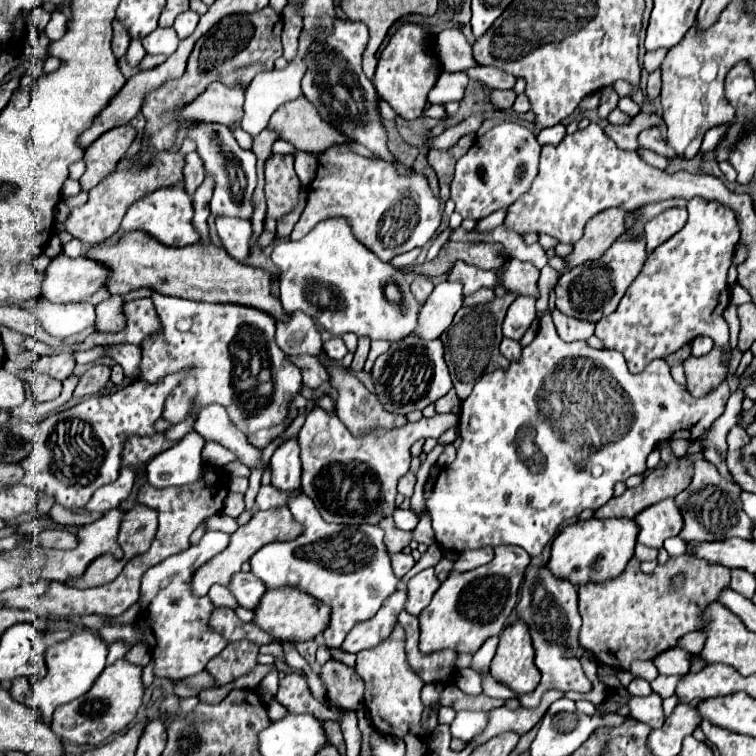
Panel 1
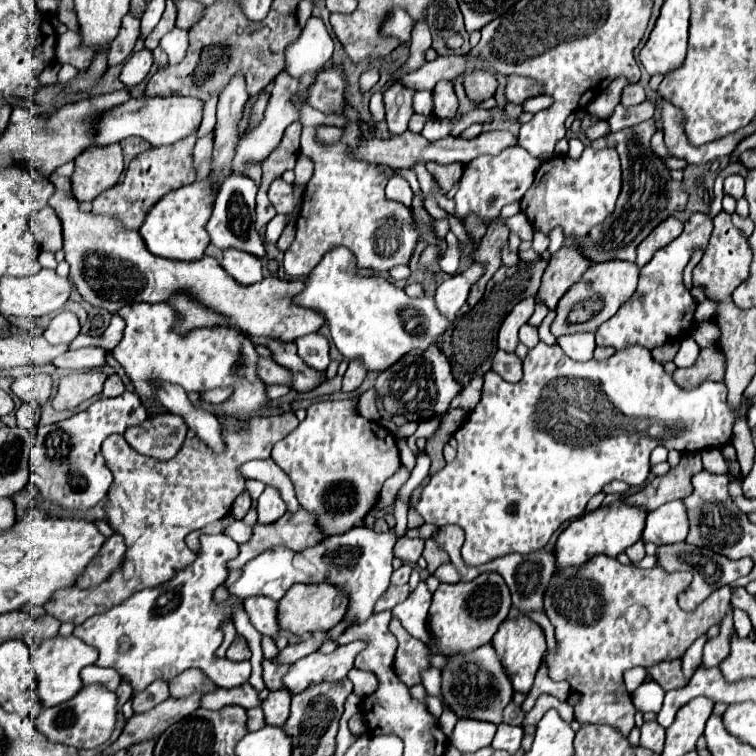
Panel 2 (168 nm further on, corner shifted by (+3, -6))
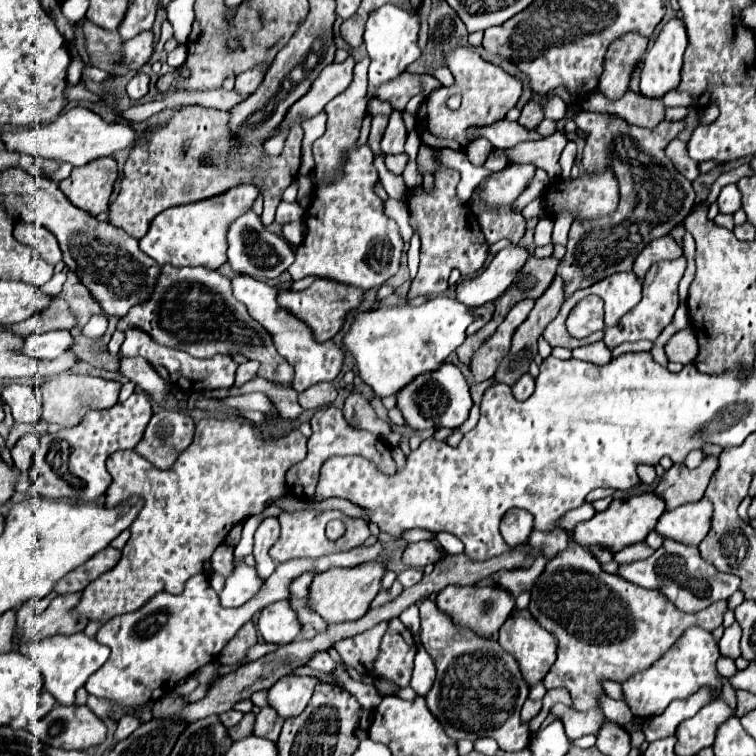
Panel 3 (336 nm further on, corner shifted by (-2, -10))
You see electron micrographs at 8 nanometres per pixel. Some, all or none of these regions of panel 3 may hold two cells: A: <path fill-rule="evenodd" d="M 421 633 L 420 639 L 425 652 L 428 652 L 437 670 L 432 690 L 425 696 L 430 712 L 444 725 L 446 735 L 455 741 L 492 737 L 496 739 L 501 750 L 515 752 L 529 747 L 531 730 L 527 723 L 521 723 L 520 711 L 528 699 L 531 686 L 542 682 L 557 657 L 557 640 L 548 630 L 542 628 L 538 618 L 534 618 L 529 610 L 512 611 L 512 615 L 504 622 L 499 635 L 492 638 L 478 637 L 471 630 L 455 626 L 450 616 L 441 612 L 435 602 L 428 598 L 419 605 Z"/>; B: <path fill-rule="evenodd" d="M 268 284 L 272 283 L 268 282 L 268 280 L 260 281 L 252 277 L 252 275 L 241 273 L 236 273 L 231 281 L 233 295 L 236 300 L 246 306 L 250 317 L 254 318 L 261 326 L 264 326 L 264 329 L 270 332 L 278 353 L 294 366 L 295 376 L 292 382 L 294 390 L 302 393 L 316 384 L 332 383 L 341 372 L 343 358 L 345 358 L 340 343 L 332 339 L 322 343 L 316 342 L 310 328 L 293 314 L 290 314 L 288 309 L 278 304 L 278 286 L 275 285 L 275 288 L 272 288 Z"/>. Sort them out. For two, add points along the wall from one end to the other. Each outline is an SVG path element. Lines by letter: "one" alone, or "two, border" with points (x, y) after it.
A: two, border (497, 637), (499, 645), (515, 660), (523, 679), (530, 686)
B: one

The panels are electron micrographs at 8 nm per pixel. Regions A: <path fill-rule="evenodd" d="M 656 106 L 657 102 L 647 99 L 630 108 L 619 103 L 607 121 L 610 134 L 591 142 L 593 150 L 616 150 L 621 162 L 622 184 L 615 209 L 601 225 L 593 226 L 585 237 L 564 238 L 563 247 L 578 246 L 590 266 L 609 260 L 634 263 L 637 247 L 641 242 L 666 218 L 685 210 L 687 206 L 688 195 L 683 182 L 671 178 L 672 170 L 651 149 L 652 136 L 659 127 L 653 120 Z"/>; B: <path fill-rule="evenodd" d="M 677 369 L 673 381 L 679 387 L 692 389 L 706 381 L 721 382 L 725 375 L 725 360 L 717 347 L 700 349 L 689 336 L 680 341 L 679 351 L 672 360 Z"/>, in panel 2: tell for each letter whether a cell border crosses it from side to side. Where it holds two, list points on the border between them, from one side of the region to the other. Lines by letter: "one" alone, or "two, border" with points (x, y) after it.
A: two, border (652, 119), (649, 118), (611, 132)
B: two, border (700, 349), (691, 365), (677, 369)

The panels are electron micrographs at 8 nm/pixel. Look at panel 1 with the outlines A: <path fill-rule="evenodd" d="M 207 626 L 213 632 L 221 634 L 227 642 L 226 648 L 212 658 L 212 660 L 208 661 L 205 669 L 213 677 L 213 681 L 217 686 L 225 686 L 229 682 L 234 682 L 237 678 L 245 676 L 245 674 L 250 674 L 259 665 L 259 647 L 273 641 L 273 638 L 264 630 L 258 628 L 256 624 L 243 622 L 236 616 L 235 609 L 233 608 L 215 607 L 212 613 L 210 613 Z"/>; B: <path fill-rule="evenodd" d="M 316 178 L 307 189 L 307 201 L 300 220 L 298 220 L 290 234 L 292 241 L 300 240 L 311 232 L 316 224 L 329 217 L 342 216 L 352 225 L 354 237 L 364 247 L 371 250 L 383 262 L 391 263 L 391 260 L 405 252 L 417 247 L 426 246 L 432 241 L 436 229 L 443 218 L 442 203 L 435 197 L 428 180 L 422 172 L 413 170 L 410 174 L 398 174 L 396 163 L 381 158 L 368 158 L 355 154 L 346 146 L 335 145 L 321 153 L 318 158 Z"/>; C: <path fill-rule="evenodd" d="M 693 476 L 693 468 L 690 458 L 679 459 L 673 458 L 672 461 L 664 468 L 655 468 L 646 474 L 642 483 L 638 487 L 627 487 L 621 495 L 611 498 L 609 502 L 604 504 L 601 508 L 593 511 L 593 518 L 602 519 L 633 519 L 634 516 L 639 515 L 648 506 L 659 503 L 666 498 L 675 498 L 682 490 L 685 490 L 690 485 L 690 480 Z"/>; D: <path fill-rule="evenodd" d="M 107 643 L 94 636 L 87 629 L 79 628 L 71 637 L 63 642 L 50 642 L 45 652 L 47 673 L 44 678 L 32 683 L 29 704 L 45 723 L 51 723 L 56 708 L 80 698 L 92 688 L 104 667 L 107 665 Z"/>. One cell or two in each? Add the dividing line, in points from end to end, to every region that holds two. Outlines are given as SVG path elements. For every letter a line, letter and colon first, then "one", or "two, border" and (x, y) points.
A: two, border (227, 643), (246, 640), (252, 641), (259, 646)
B: one
C: one
D: one

